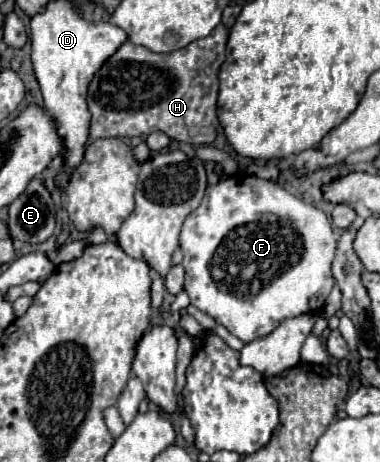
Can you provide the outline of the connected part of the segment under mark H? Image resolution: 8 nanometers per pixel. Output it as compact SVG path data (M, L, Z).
M219 24L207 38L169 54L155 54L131 42L121 44L89 84L87 106L91 112L91 128L87 144L97 138L133 138L155 130L191 146L211 144L219 132L219 70L225 62L227 40L229 26Z

